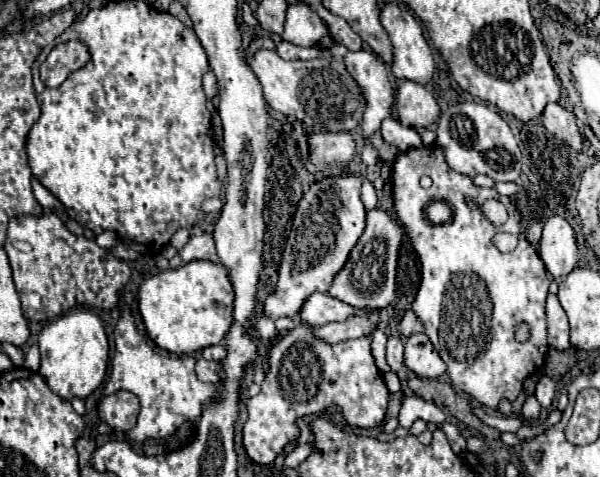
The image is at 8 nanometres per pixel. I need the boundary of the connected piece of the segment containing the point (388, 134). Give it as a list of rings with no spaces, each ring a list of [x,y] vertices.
[[[385,119],[383,121],[383,139],[387,143],[399,147],[401,151],[415,149],[415,147],[423,147],[423,141],[421,141],[419,133],[415,129],[401,127],[399,121],[395,121],[395,119]]]

